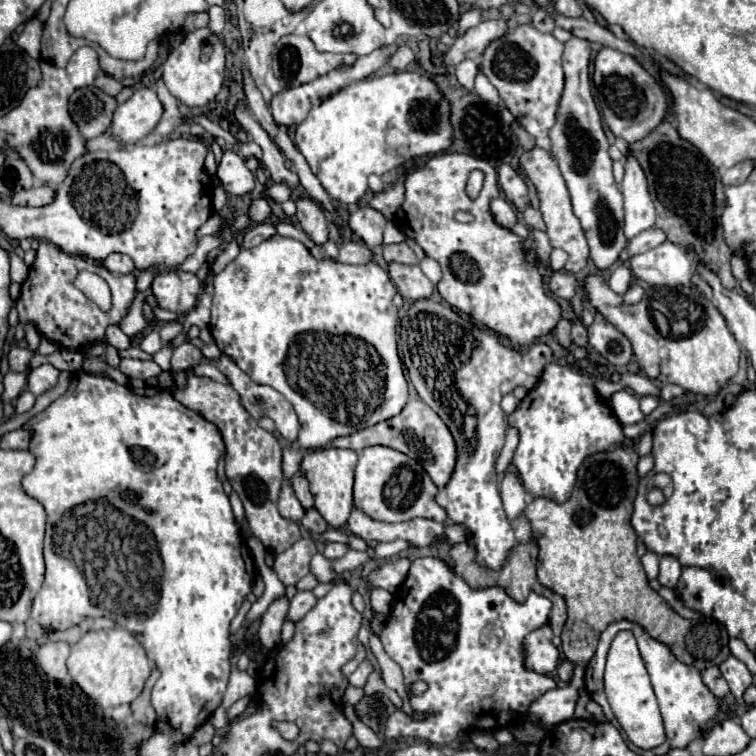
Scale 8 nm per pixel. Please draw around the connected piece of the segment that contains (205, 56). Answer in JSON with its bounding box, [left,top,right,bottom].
[163,26,225,108]

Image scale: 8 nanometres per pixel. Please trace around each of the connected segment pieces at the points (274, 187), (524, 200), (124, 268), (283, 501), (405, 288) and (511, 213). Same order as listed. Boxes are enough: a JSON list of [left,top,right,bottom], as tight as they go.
[[265,182,291,202],[499,164,529,212],[103,254,135,274],[279,482,305,522],[389,264,435,300],[491,198,517,228]]

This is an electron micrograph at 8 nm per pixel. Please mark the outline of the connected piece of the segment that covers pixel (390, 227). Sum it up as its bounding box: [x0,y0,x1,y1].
[383,222,405,246]

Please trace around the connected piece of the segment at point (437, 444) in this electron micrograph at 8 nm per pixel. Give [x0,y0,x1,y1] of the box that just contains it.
[333,400,457,488]

